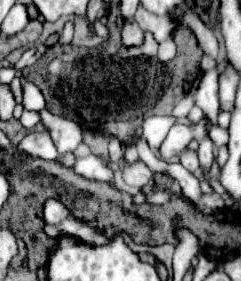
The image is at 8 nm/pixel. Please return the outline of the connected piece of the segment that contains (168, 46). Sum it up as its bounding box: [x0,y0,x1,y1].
[158,40,177,63]

